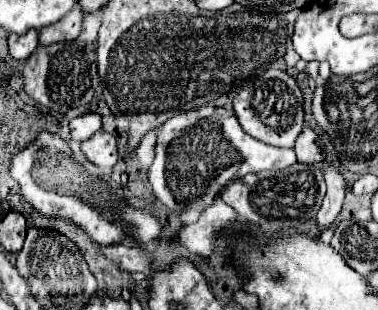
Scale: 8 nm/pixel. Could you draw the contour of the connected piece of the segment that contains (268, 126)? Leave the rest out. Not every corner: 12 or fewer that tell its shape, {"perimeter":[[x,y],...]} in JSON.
{"perimeter":[[269,69],[233,99],[245,133],[293,147],[303,95],[293,77]]}

